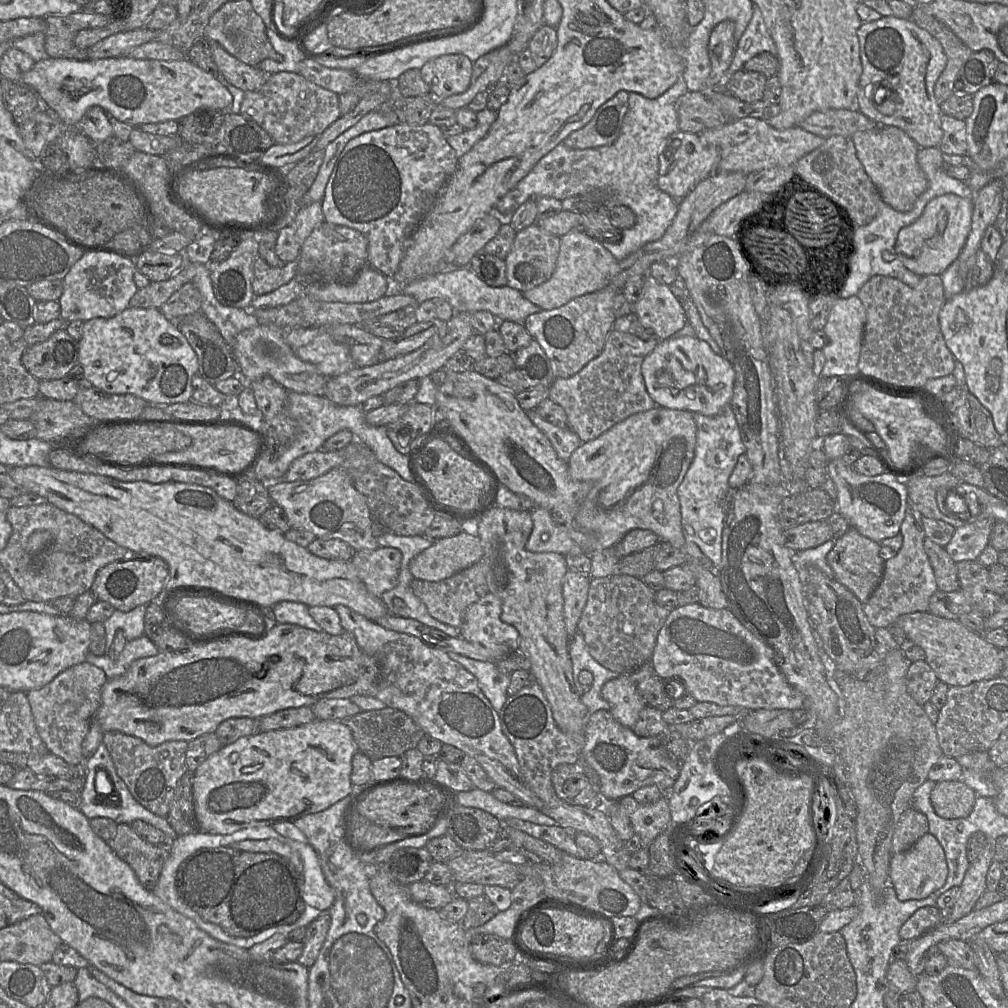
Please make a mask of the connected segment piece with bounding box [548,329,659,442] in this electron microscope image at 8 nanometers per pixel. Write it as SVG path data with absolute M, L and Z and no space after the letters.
M611 330L602 353L569 378L557 378L549 397L566 412L570 429L583 442L596 439L627 417L656 407L648 394L641 366L644 358L659 343L658 338L642 340L635 335Z

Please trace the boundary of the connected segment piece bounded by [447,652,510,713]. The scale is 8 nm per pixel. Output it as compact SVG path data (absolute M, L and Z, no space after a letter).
M455 652L447 654L477 678L481 691L499 713L508 698L507 688L510 684L510 675L500 671L496 662L479 661Z

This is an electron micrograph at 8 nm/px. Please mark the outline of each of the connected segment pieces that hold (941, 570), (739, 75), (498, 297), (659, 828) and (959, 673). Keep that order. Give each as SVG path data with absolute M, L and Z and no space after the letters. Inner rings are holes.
M925 537L924 550L933 568L938 590L944 592L960 590L957 563L952 560L945 548Z
M739 70L726 84L727 92L746 103L763 100L768 78L755 71Z
M469 267L447 268L444 271L405 284L401 286L400 291L405 295L414 297L417 304L431 299L444 299L452 306L456 314L470 315L477 311L489 311L498 321L508 320L524 323L529 315L543 310L527 300L519 290L507 285L503 287L487 285Z
M632 795L619 800L634 831L642 840L642 847L648 847L655 838L673 825L667 795L653 804L640 804Z
M913 612L899 616L892 625L921 647L925 661L935 672L940 682L952 686L967 686L1000 676L1003 670L1002 650L988 643L983 634L963 626L958 620L936 616L929 612Z

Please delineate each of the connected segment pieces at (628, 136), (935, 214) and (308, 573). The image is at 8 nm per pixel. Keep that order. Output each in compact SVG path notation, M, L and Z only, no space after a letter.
M683 75L656 99L630 92L629 109L614 143L589 149L572 149L563 142L558 144L515 186L520 192L518 203L521 205L539 197L570 203L591 192L607 193L609 201L606 205L624 205L636 215L635 225L623 229L620 242L601 243L618 261L645 244L661 239L678 213L680 200L675 200L658 187L659 156L667 138L680 131L676 103L687 92Z
M953 193L933 198L915 222L898 232L894 245L896 258L919 276L940 276L962 251L971 230L972 214L973 203L968 199Z
M38 466L9 468L9 474L11 478L17 484L24 487L28 493L37 494L41 497L44 497L49 504L52 504L60 510L77 516L86 524L99 530L108 539L128 549L130 552L147 553L151 556L162 558L167 562L169 567L169 575L166 579L165 589L179 584L188 584L199 588L208 587L225 596L253 602L259 605L266 612L267 608L272 608L275 604L281 601L294 601L304 603L309 607L327 606L334 608L337 605L344 605L372 621L376 621L377 619L384 617L389 613L382 599L372 595L367 590L365 584L360 579L356 569L350 563L350 561L328 560L312 554L306 547L302 547L294 542L288 541L284 537L283 533L277 530L268 529L259 521L258 518L242 513L235 508L232 502L221 498L213 489L209 487L174 481L160 484L151 484L145 481L122 482L107 476L85 474L74 471L64 471L53 467Z

